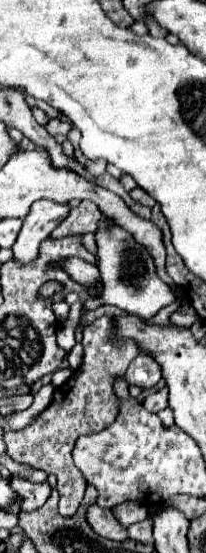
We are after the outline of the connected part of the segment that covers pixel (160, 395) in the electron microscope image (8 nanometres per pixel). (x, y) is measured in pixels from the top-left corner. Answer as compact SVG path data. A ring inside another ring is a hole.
M159 389L157 393L149 395L145 401L143 401L143 407L149 411L149 413L157 413L161 409L167 407L167 389Z

